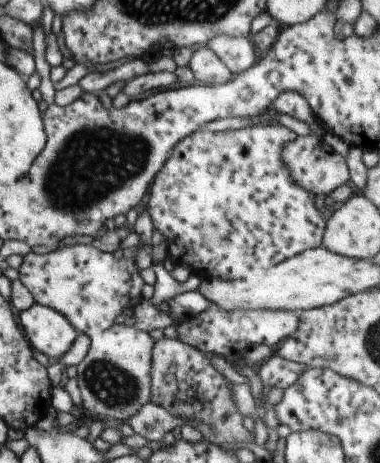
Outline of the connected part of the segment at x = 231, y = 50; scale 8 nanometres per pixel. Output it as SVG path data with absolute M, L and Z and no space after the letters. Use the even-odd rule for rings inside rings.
M215 35L205 46L229 69L231 76L246 71L255 58L253 46L245 37Z

